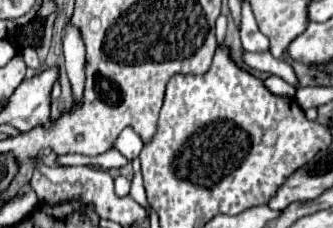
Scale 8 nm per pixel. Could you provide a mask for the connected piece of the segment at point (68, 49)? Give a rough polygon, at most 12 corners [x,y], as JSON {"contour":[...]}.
{"contour":[[71,24],[63,38],[65,70],[81,102],[85,46]]}

